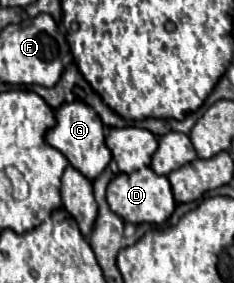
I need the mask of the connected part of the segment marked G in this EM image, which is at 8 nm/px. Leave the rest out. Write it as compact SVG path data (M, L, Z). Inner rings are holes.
M83 102L63 104L63 108L59 108L55 114L57 114L57 124L47 132L47 142L53 148L57 148L69 160L69 164L75 170L79 170L85 178L95 180L107 168L107 164L111 162L111 152L105 146L105 126L103 126L103 122Z

